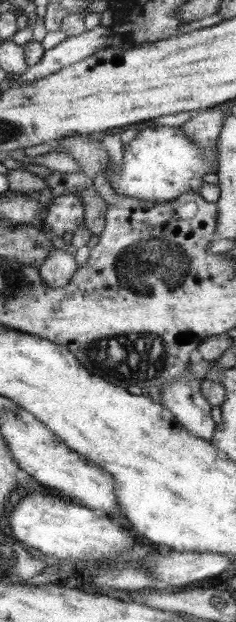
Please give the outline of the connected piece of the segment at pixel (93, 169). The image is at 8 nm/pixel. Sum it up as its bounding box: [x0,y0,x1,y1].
[56,134,108,177]

